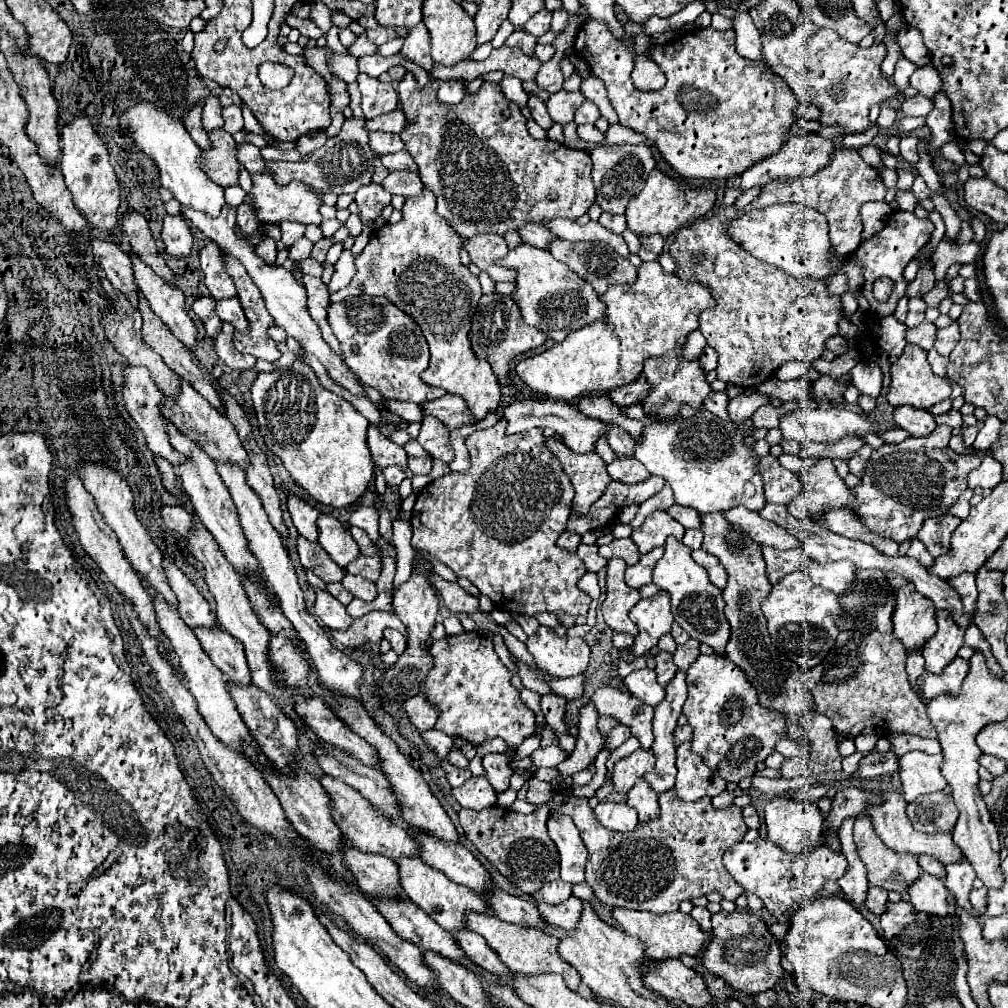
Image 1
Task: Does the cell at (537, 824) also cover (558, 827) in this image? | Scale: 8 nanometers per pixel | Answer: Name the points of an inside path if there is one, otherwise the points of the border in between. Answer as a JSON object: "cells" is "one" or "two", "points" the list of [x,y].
{"cells":"two","points":[[550,815],[549,819],[547,820],[547,828],[551,840],[553,840],[555,846],[557,847],[557,850],[559,851],[560,879]]}

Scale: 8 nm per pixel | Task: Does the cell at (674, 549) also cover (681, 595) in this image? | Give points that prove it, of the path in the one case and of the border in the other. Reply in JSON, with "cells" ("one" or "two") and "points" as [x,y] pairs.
{"cells":"one","points":[[684,586]]}

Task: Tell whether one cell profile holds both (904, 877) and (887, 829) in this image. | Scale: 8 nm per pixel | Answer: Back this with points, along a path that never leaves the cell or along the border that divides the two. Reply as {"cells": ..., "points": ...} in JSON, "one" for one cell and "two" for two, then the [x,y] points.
{"cells":"two","points":[[866,815],[872,820],[873,828],[879,835],[879,838],[889,848],[892,848],[899,854],[911,855],[918,859]]}

